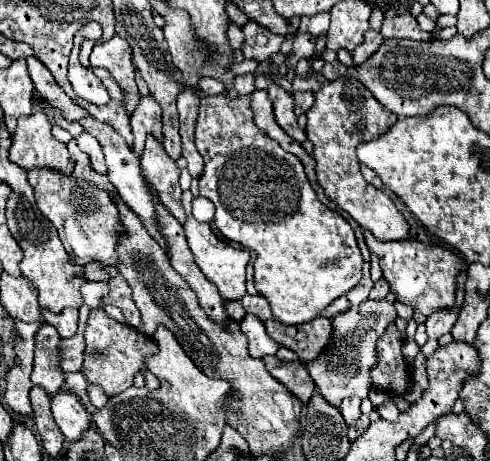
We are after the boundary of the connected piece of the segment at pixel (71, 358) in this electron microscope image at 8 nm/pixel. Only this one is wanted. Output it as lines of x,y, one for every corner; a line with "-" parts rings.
88,306
80,308
80,322
78,322
76,336
60,342
60,348
62,348
61,367
66,373
77,372
82,368
86,350
84,330
86,330
88,312
90,312

